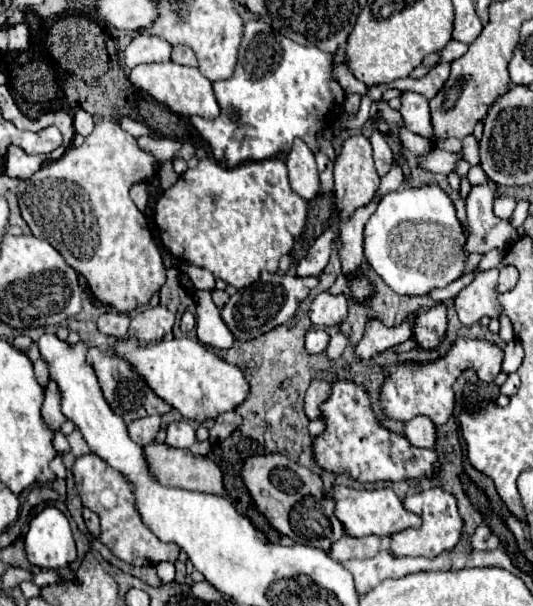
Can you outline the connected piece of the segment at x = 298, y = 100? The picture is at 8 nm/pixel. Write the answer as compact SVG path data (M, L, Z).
M250 20L244 28L238 64L230 80L214 82L220 116L214 120L192 116L190 122L204 136L212 158L224 166L266 160L278 152L290 152L294 138L302 138L318 152L316 134L326 130L342 112L346 94L332 76L334 58L316 46L300 46L272 30L264 20Z

